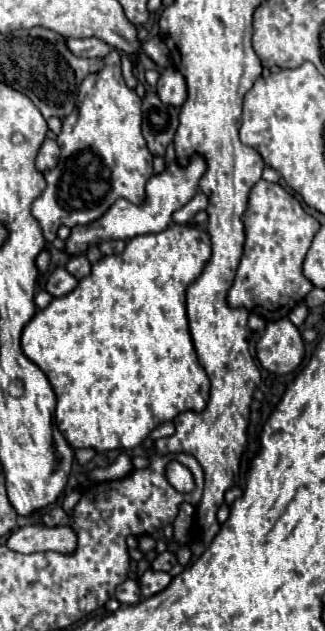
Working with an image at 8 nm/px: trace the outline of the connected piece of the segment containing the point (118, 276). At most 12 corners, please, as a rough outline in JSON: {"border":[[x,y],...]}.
{"border":[[195,224],[131,238],[25,326],[71,448],[201,412]]}

